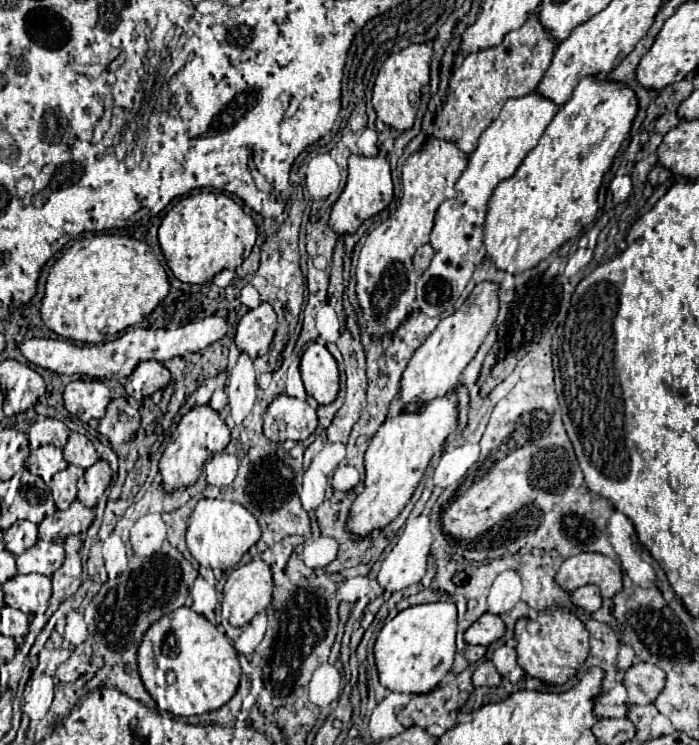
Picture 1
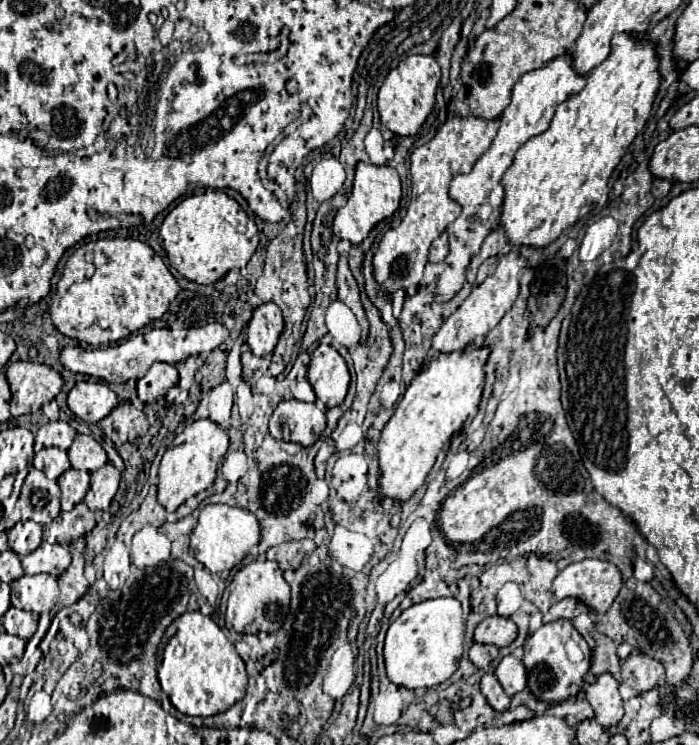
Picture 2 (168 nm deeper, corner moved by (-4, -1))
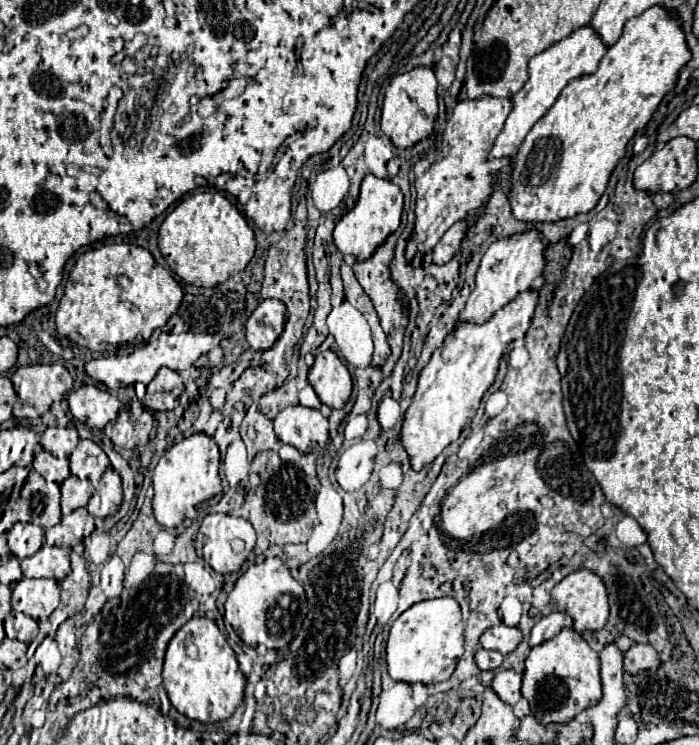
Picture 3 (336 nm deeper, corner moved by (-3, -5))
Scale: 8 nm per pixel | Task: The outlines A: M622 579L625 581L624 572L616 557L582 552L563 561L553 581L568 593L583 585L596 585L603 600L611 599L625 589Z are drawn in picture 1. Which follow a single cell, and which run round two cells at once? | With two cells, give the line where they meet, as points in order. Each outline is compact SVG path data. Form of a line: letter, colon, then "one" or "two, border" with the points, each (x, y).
A: one

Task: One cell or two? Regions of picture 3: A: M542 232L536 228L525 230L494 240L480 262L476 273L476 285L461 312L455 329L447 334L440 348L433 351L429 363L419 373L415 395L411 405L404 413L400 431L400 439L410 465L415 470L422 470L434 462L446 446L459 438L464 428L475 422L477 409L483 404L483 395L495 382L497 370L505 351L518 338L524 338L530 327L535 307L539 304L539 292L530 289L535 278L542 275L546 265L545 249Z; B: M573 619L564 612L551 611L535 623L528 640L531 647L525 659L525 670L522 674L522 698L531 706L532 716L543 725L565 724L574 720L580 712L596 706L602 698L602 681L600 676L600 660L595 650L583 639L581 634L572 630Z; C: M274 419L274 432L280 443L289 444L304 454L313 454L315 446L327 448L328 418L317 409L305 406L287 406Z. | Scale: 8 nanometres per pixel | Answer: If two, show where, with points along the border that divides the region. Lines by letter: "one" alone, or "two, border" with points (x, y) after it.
A: two, border (529, 289), (520, 291), (485, 321), (459, 321)
B: two, border (570, 627), (563, 627), (554, 636), (531, 648)
C: one

